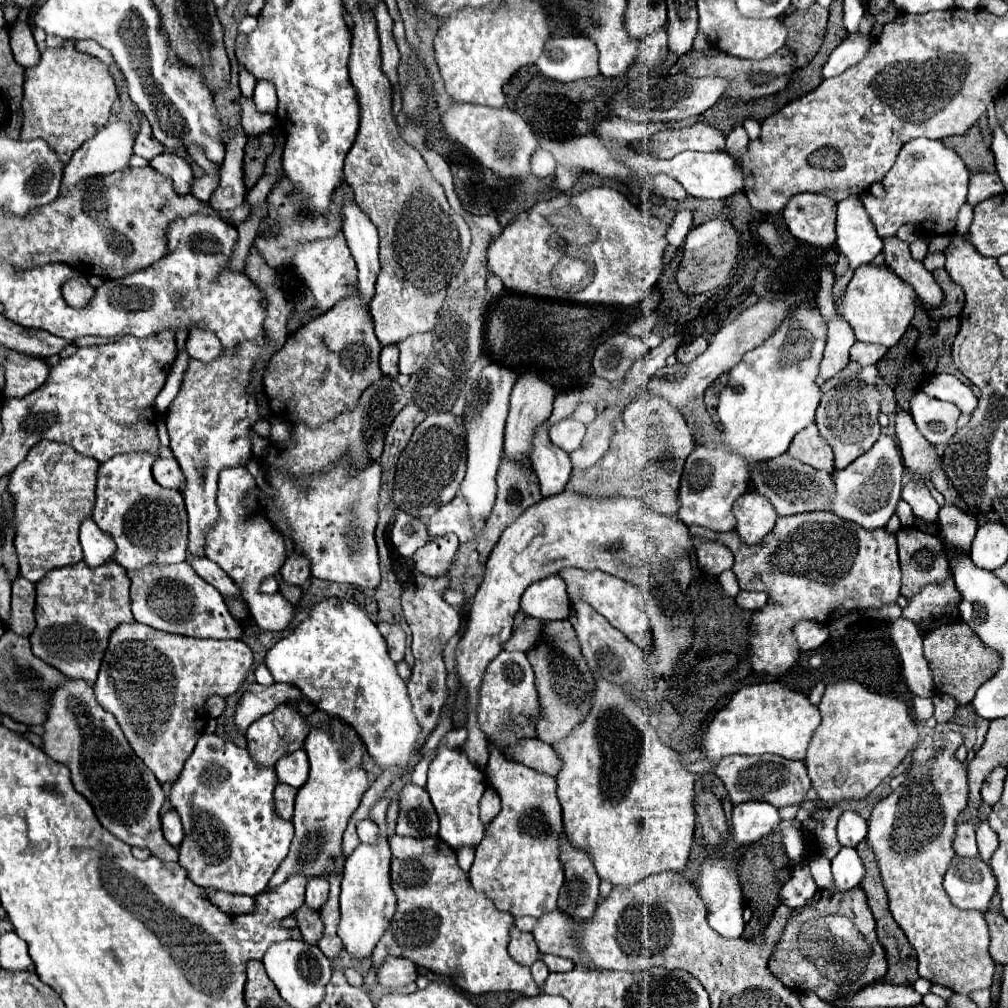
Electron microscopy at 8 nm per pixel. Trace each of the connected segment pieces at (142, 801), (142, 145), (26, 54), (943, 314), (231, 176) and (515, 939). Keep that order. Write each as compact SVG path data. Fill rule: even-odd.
M69 680L67 684L59 686L57 692L51 698L51 708L47 714L47 724L43 724L45 736L43 736L43 750L53 760L65 764L71 770L73 786L79 794L83 794L89 804L93 806L99 822L115 834L119 840L123 840L129 846L141 846L149 848L153 856L161 860L177 860L177 848L167 844L161 832L161 820L159 812L165 802L165 794L161 790L161 784L157 778L149 772L149 768L135 756L129 742L125 740L115 716L111 712L105 712L93 692L93 686L89 686L85 680Z
M137 110L137 120L139 120L139 130L137 130L137 138L135 138L135 146L133 146L133 152L137 156L143 156L147 160L155 158L157 154L163 152L163 146L153 138L151 134L151 126L147 122L147 118Z
M15 22L11 28L11 50L15 60L25 68L35 66L39 62L41 52L37 50L31 28L25 22Z
M945 268L935 270L933 276L935 276L935 280L939 282L939 286L943 288L943 292L945 292L945 300L943 300L943 304L941 304L939 308L931 308L929 316L931 316L935 322L939 322L939 320L943 320L943 318L959 316L961 310L963 310L963 304L965 304L965 292L963 292L963 288L951 280L951 276L947 274Z
M235 136L227 144L227 156L225 162L219 168L219 188L213 192L209 204L219 210L227 212L245 202L245 182L243 182L243 148L245 148L247 138L245 136Z
M511 928L511 942L509 942L509 954L519 964L531 966L539 958L539 948L535 944L533 934L521 932L519 928Z

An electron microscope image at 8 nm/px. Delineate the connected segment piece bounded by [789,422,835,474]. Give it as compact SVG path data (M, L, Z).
M809 424L805 430L801 430L791 446L789 446L789 456L793 456L795 460L801 460L807 466L825 470L829 474L833 474L835 466L833 466L833 450L829 448L827 440L823 440L823 436L819 436L817 424Z

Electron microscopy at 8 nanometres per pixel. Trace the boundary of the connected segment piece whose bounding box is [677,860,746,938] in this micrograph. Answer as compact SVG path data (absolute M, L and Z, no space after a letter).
M705 860L701 864L687 864L685 870L677 872L681 880L695 886L695 890L699 892L699 896L707 908L709 926L725 938L741 938L746 926L746 922L743 922L743 910L745 910L743 892L741 892L735 870L737 870L737 864L707 864L707 860Z

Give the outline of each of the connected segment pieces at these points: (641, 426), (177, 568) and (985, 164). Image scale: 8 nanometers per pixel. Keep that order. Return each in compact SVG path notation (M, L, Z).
M643 390L623 414L625 430L615 432L611 440L611 450L591 468L583 472L573 472L565 490L587 492L595 498L627 496L639 498L647 508L653 508L659 514L675 516L677 514L677 490L683 464L693 452L695 442L683 420L683 414L659 396L649 396Z
M149 564L141 570L131 570L131 602L137 622L163 632L175 632L193 638L241 638L243 624L235 620L225 604L225 598L187 564L157 566Z
M983 116L963 136L943 138L943 144L953 148L971 172L995 172L991 138L993 134L987 124L987 116Z

